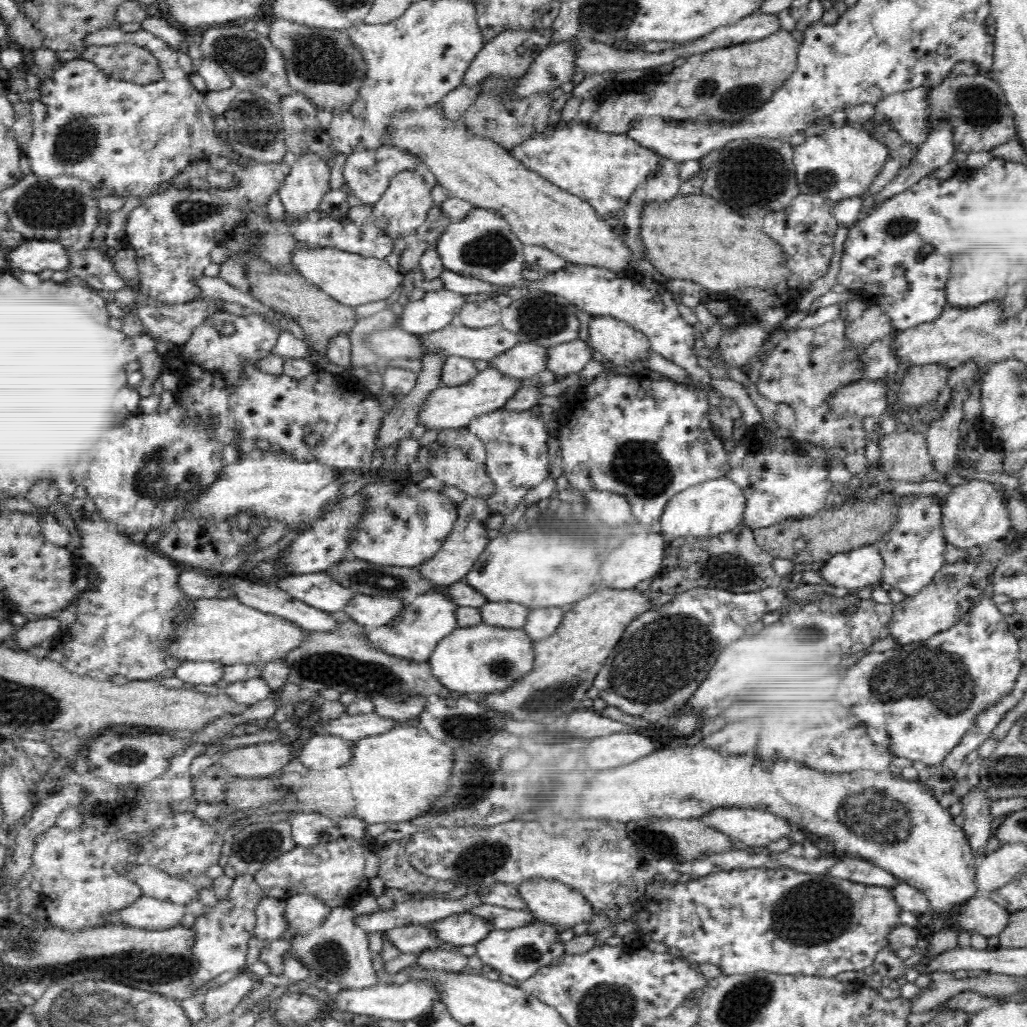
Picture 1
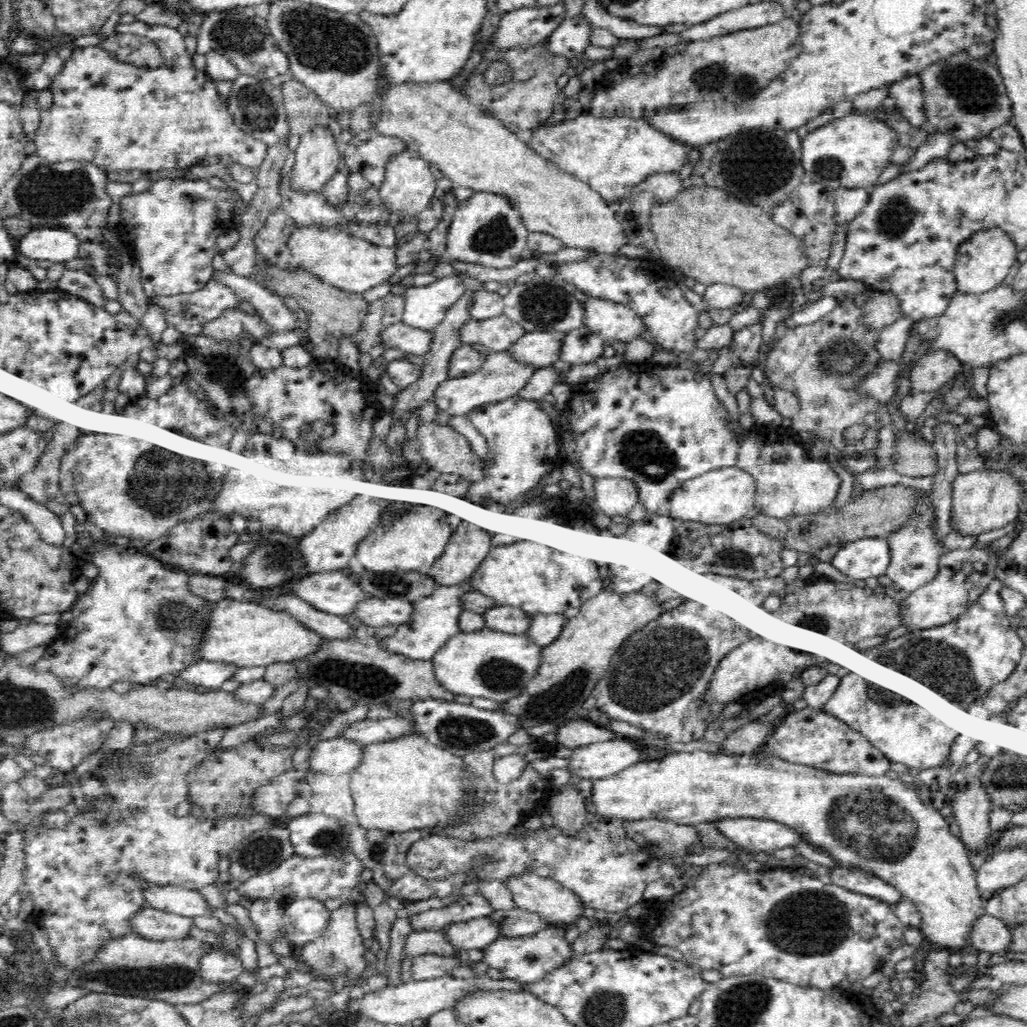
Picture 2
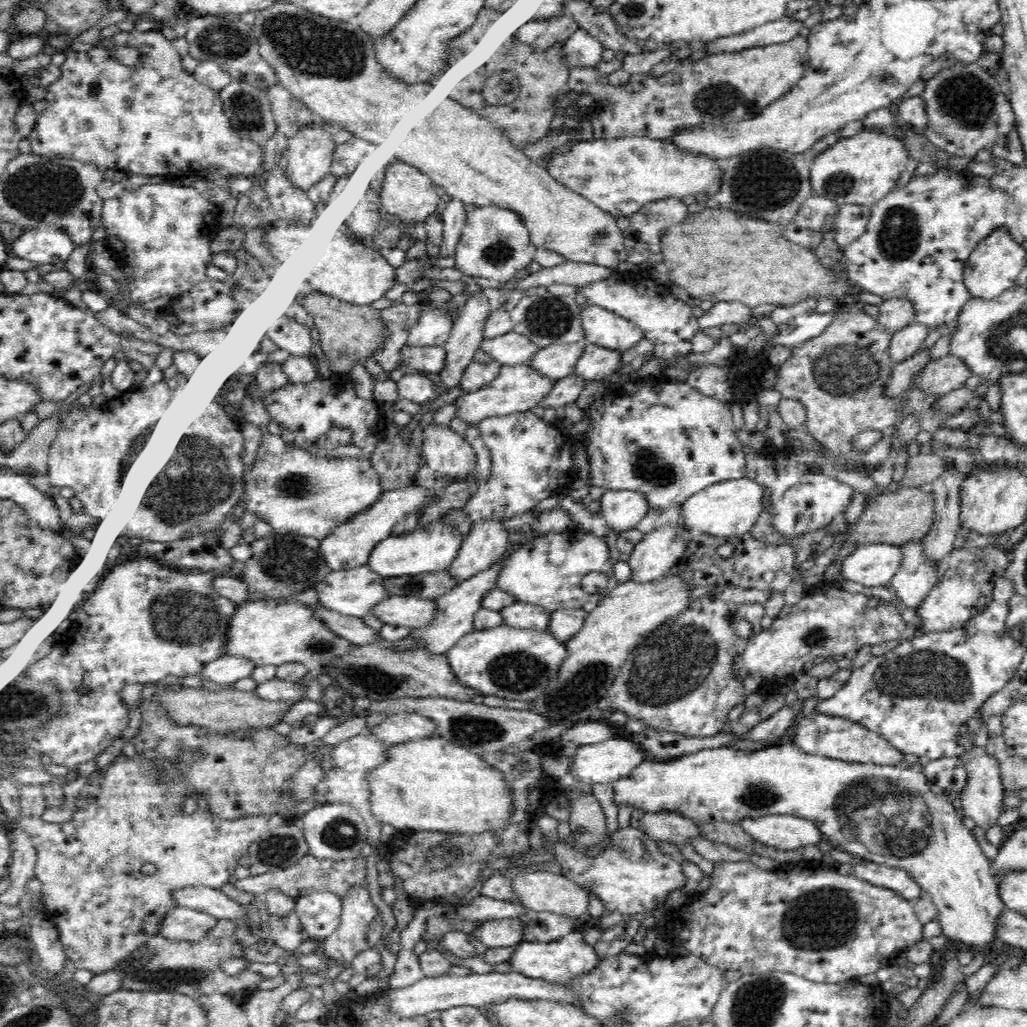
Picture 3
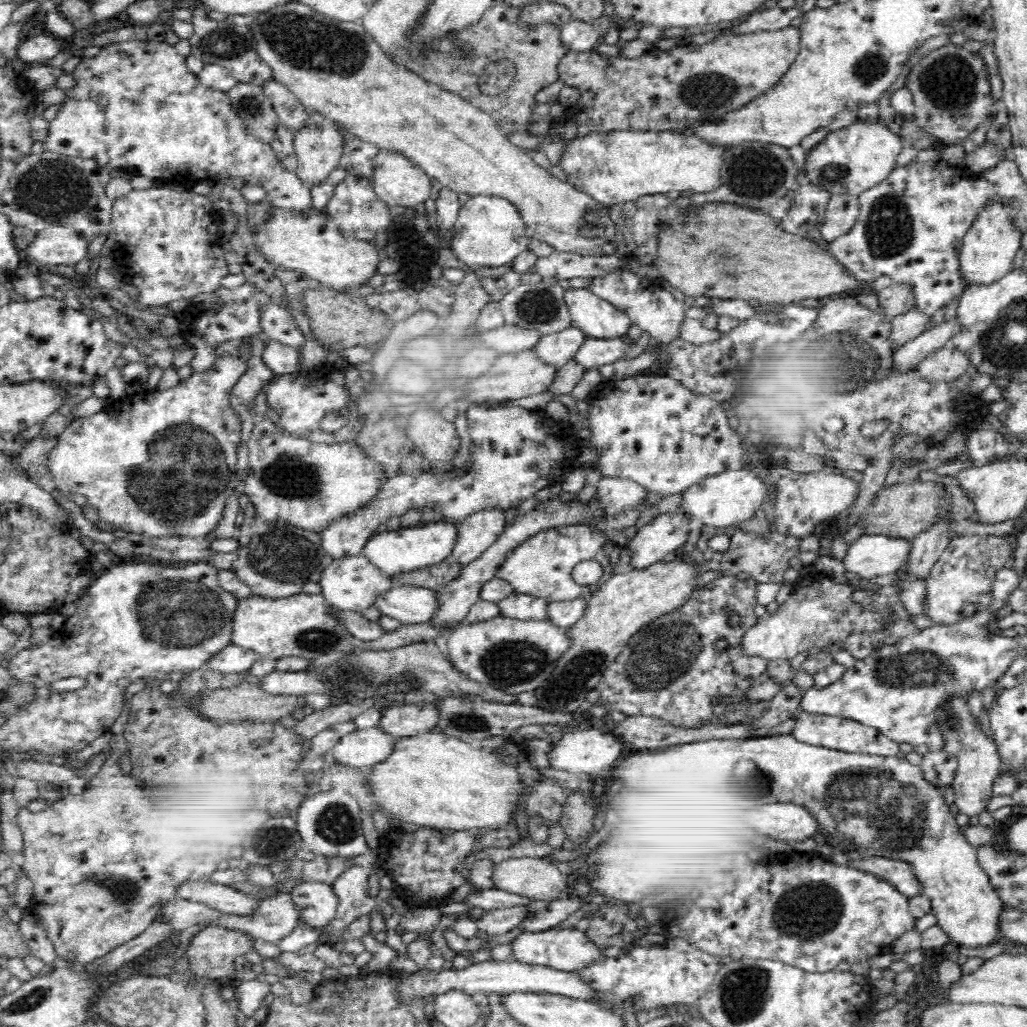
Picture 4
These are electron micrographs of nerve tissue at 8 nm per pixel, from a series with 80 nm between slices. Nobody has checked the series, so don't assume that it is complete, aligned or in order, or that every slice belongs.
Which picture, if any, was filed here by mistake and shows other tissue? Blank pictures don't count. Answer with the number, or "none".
none

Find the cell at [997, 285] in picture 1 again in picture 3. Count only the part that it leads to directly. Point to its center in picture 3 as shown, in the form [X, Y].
[998, 258]

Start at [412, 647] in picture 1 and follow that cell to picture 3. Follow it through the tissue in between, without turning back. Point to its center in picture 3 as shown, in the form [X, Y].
[458, 608]

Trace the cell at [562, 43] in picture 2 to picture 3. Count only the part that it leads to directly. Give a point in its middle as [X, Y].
[584, 48]

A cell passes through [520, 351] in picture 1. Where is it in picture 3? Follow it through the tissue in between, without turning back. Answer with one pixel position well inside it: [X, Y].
[559, 360]

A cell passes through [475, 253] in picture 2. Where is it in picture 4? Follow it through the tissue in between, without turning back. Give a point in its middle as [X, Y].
[489, 230]

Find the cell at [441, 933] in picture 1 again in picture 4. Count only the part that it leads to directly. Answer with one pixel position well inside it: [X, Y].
[500, 921]

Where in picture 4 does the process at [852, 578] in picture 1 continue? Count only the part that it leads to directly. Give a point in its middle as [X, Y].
[872, 555]

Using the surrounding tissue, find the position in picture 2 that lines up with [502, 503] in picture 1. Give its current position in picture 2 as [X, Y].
[505, 495]

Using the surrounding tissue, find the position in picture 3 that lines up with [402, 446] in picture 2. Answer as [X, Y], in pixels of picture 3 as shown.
[412, 460]

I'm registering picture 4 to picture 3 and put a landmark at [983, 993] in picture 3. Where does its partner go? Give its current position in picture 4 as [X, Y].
[975, 987]

